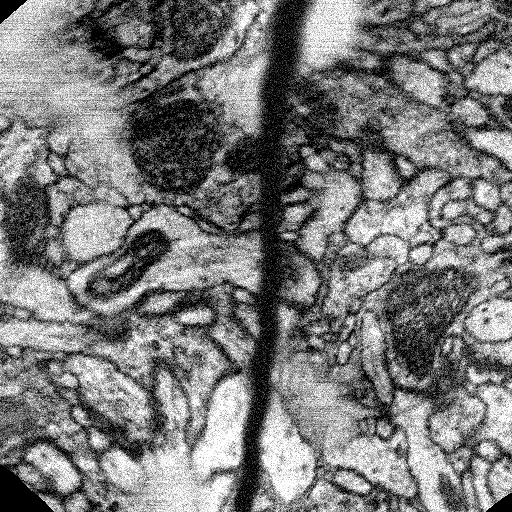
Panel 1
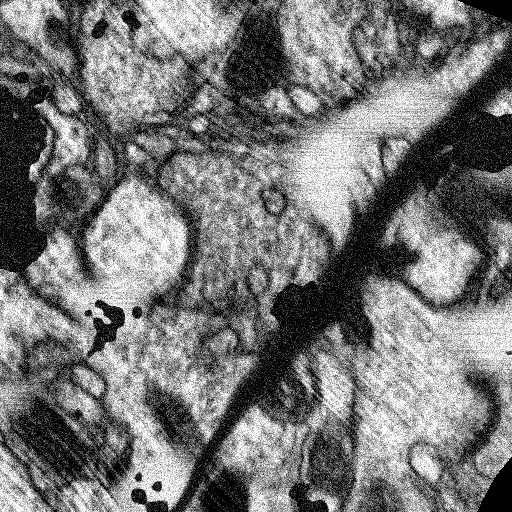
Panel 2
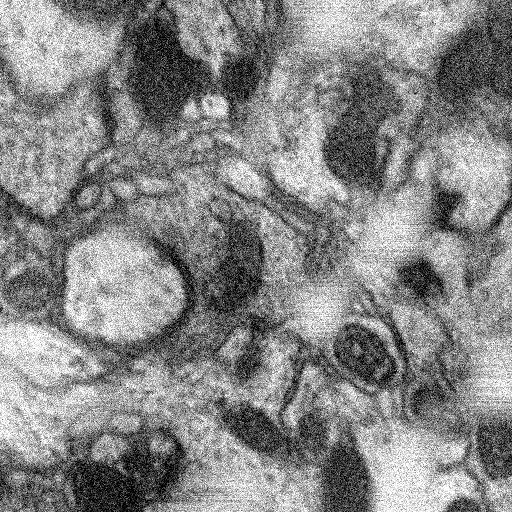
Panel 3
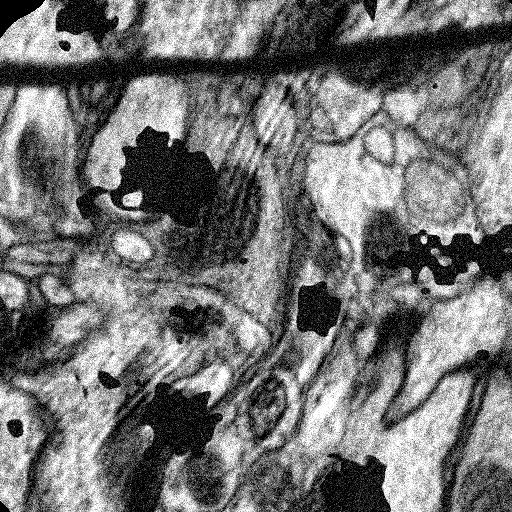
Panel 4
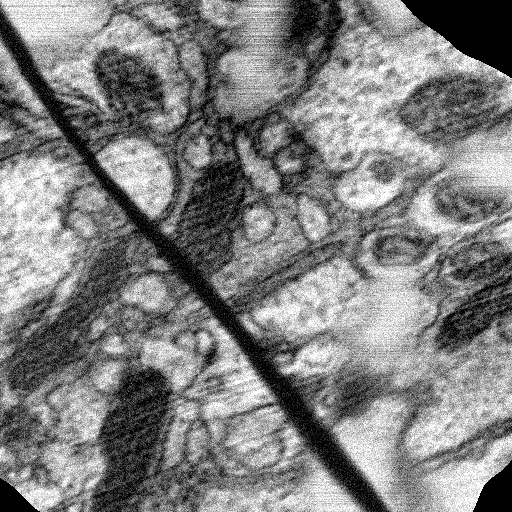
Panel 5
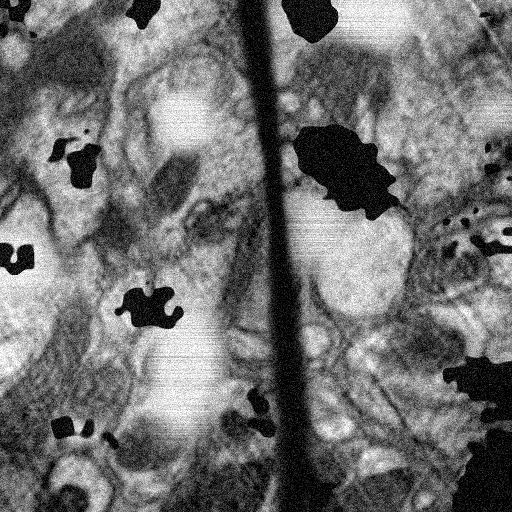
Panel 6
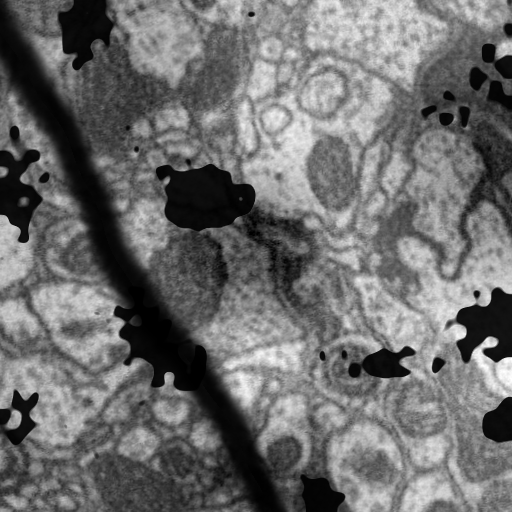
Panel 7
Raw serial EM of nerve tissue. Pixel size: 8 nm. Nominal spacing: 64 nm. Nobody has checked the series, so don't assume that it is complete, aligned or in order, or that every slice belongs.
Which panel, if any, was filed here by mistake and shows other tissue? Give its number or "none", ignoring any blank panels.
1

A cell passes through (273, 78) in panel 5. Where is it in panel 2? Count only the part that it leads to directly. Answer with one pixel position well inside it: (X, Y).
(118, 440)

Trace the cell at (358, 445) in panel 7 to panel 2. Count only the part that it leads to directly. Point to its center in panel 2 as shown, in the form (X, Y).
(270, 510)

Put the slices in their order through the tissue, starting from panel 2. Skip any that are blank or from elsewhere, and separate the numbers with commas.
2, 3, 7, 4, 6, 5

